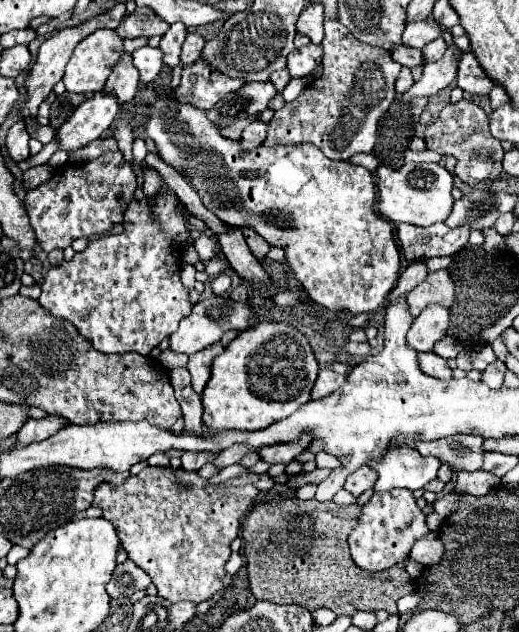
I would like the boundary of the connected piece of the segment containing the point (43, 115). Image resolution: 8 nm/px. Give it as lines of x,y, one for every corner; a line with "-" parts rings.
51,92
51,94
41,102
39,112
37,112
37,120
39,120
39,124
49,124
49,106
51,106
53,100
55,100
55,92

